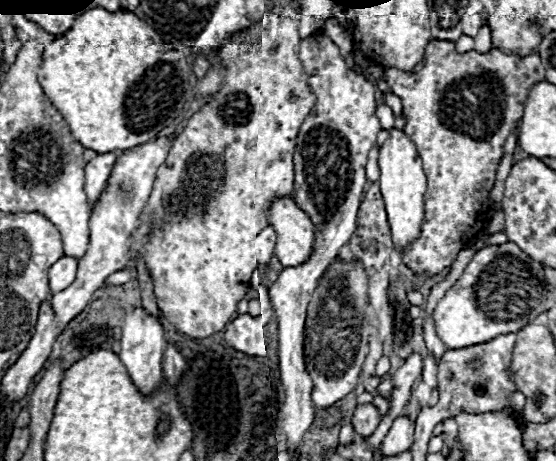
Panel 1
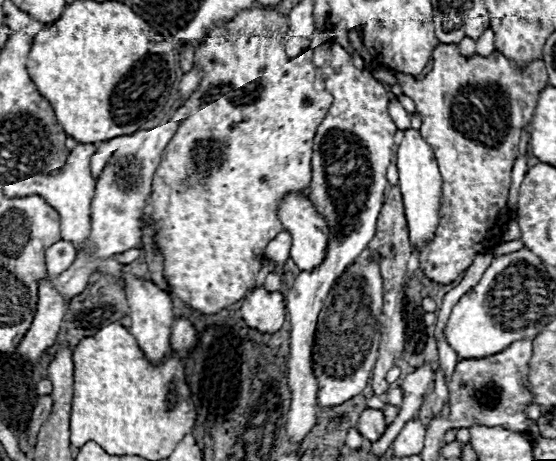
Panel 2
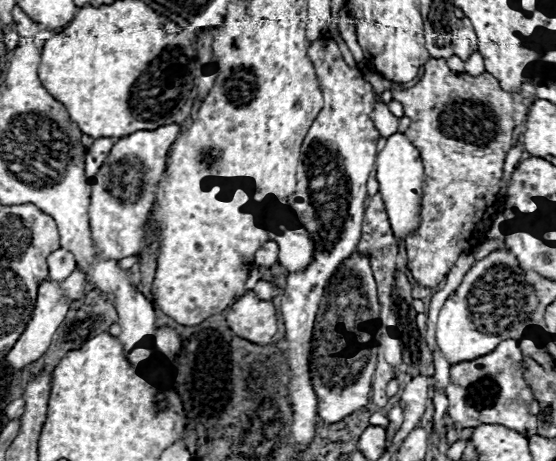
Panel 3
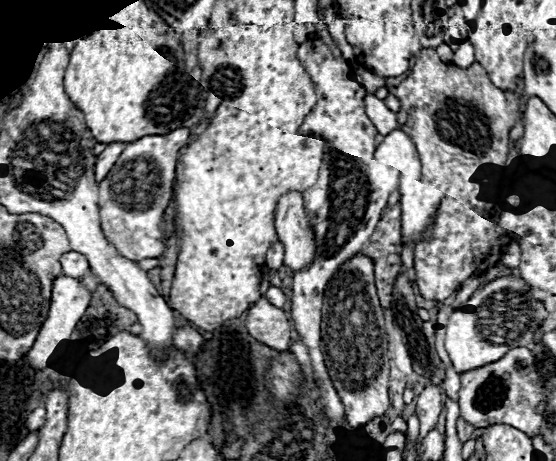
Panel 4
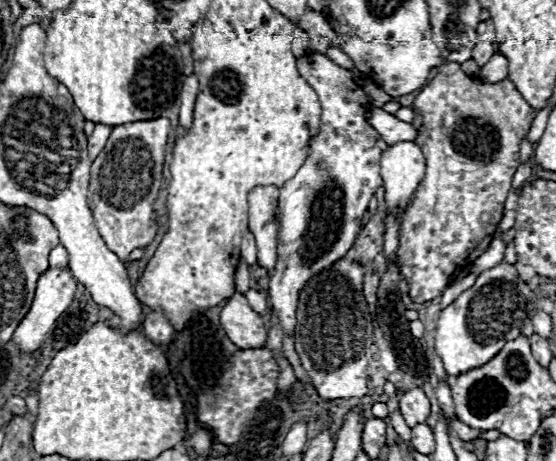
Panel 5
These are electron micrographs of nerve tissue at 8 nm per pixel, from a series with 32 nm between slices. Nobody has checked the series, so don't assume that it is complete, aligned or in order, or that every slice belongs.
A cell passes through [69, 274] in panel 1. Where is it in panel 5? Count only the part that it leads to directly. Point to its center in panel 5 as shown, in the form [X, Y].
[58, 257]

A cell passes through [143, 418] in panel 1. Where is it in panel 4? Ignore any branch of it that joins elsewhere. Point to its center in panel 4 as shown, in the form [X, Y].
[125, 410]

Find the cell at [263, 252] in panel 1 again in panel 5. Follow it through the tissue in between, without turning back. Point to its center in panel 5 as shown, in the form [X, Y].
[248, 247]

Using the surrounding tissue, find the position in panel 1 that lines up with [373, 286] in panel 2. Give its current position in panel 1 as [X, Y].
[359, 278]

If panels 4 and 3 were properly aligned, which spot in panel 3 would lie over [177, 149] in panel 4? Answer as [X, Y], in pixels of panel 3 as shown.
[167, 146]

